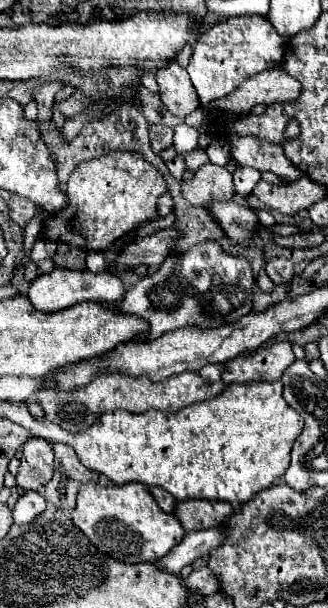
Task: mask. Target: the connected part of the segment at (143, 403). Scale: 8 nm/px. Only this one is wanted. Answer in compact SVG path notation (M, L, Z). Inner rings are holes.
M178 373L174 377L168 377L166 381L150 381L148 377L126 377L126 375L102 375L92 381L92 385L86 385L82 389L74 389L72 393L56 391L56 389L40 389L38 391L38 403L44 411L44 417L68 433L78 433L88 429L96 419L98 411L112 411L112 409L126 409L134 413L144 413L148 409L160 409L160 411L180 411L182 407L206 401L214 395L218 395L224 389L220 381L210 383L202 379L198 373Z

